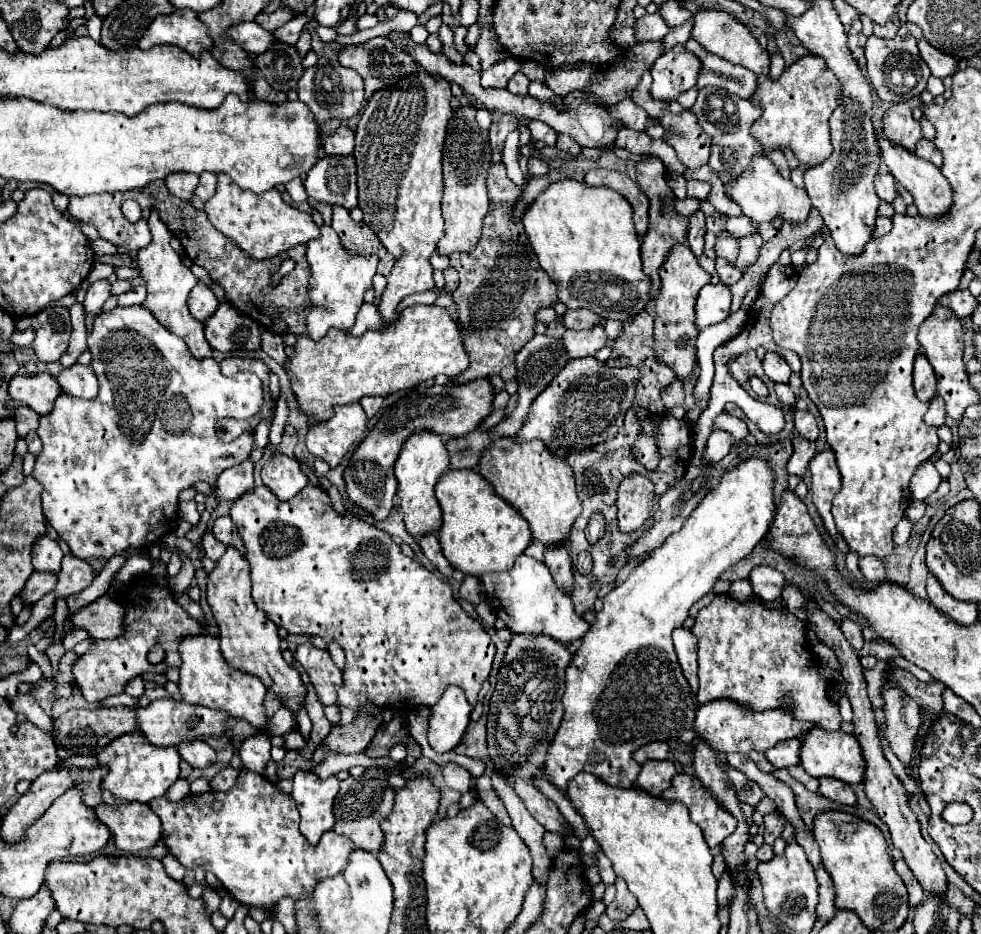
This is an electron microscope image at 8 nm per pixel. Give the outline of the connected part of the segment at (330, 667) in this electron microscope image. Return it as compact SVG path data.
M304 643L298 645L294 659L306 669L320 701L324 705L336 705L336 685L342 685L342 671L332 663L328 651Z

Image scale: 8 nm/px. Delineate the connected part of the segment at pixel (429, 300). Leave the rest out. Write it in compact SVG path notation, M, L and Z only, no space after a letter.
M434 291L414 293L414 295L410 295L408 299L404 299L404 303L400 303L400 311L402 311L402 309L406 309L406 307L410 307L410 305L416 305L416 303L422 303L422 305L432 305L432 303L436 301L436 297L438 297L438 293L434 293Z

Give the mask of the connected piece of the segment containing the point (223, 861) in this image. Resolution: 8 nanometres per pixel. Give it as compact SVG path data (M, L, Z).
M248 769L240 771L236 785L226 793L208 791L200 795L186 795L180 801L156 797L148 805L162 821L162 843L168 847L168 853L174 855L186 869L202 867L204 871L214 873L226 887L226 891L236 901L248 907L262 907L270 911L284 895L300 899L302 893L314 891L320 879L340 873L348 863L348 855L354 851L352 843L348 843L348 839L336 835L334 831L324 833L316 847L308 845L304 835L300 835L298 831L300 815L292 797L282 793L264 775L256 775Z

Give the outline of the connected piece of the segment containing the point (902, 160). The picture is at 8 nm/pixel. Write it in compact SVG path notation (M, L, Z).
M876 129L876 141L878 141L878 147L882 151L882 159L888 165L890 173L912 193L914 205L918 207L918 213L924 217L944 215L948 211L948 207L952 205L952 187L950 187L948 179L940 173L940 169L936 165L932 165L930 161L906 151L898 143L892 143L880 129Z

